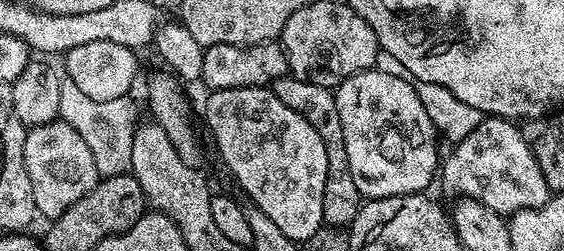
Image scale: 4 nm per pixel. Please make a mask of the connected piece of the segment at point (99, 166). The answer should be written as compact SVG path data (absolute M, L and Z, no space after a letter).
M66 81L62 85L59 96L60 121L71 124L71 128L75 128L79 136L83 136L83 140L87 142L91 150L95 168L101 178L130 173L131 140L135 121L133 122L133 106L129 101L128 97L124 97L116 98L113 102L96 102L83 96L83 92L79 92L79 88L75 88L73 82Z

